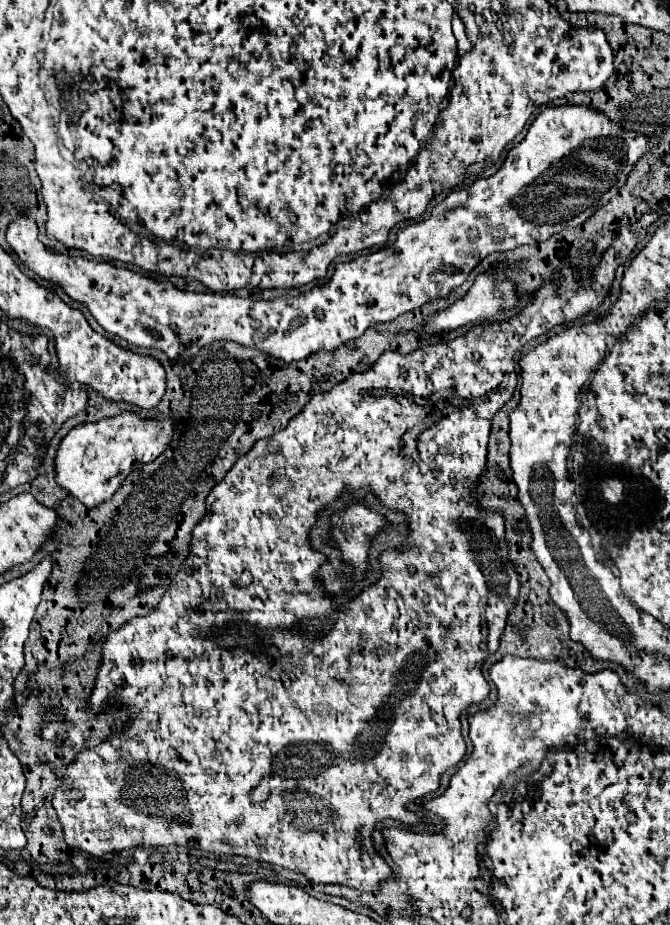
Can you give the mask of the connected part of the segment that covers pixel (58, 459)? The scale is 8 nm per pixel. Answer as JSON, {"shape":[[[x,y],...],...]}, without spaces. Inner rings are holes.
{"shape":[[[123,412],[93,424],[75,426],[59,444],[55,456],[55,480],[75,500],[83,502],[85,508],[93,510],[109,500],[133,470],[153,462],[165,450],[171,436],[173,420],[163,414],[153,420],[145,420],[133,412]]]}

